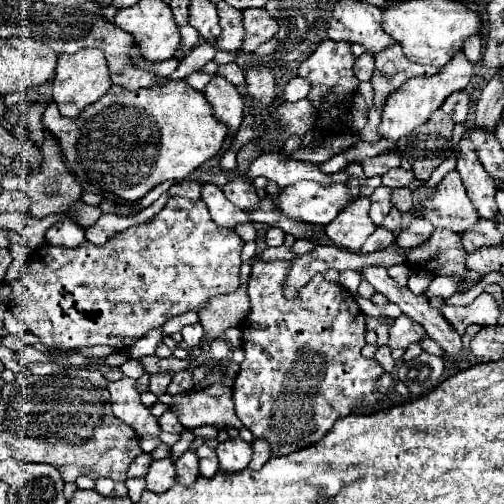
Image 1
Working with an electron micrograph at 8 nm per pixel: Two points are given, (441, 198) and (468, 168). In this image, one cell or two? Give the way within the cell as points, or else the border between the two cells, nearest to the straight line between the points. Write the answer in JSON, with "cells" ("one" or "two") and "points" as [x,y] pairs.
{"cells":"two","points":[[456,170],[458,170],[459,176],[462,178],[467,196],[478,210],[481,218]]}

